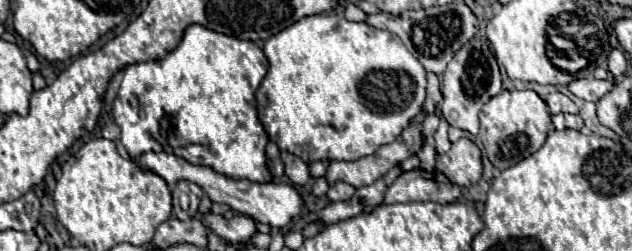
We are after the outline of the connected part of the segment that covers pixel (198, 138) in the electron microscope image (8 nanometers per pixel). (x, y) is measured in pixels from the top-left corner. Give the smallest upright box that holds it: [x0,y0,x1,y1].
[121,25,273,183]

